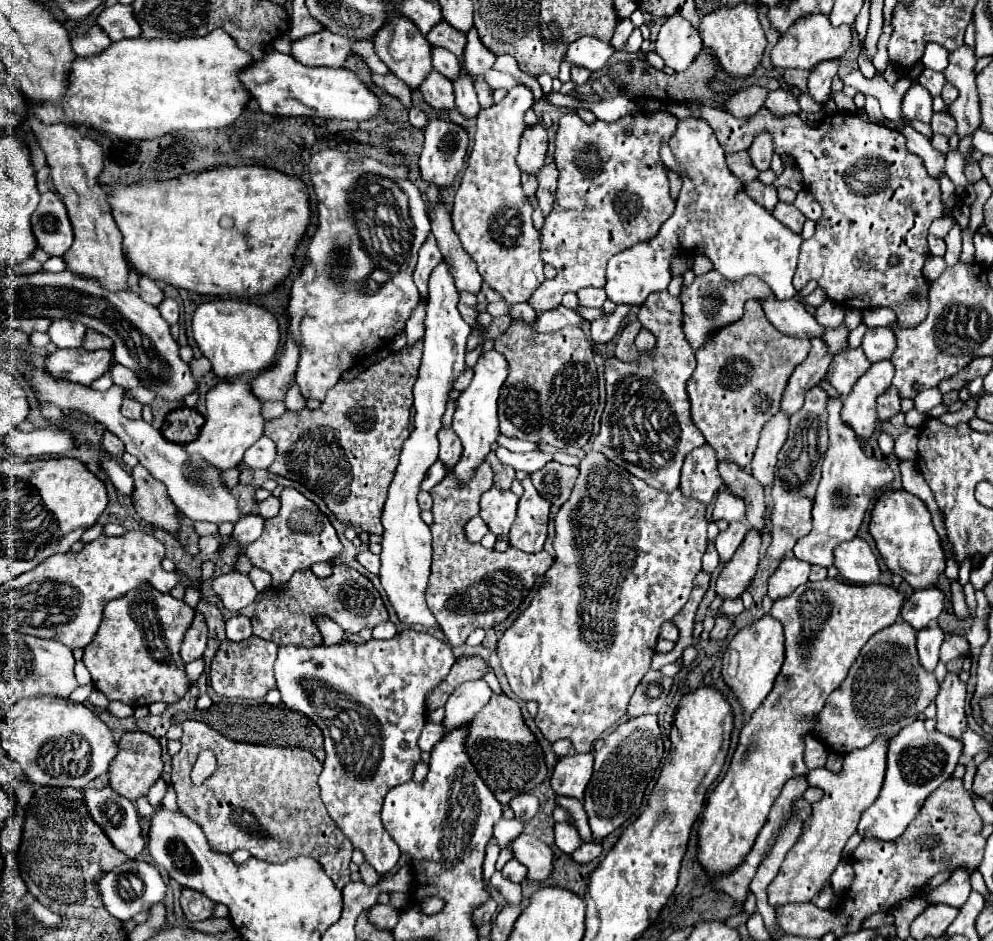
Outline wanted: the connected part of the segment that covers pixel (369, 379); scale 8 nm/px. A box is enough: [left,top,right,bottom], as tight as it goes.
[266,343,422,533]

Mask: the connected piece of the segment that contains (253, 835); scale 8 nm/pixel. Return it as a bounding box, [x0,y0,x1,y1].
[172,719,354,889]

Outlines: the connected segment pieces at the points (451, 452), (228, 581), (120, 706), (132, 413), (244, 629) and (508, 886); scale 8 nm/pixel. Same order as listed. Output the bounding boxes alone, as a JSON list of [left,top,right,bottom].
[[438,429,462,469],[212,569,258,613],[108,701,134,718],[122,391,142,419],[226,615,252,641],[490,871,522,907]]

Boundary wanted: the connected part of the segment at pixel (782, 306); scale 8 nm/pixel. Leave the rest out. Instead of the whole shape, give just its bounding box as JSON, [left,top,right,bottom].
[762,297,824,341]

